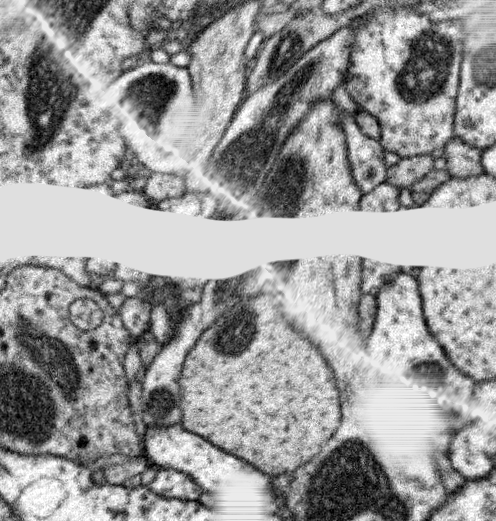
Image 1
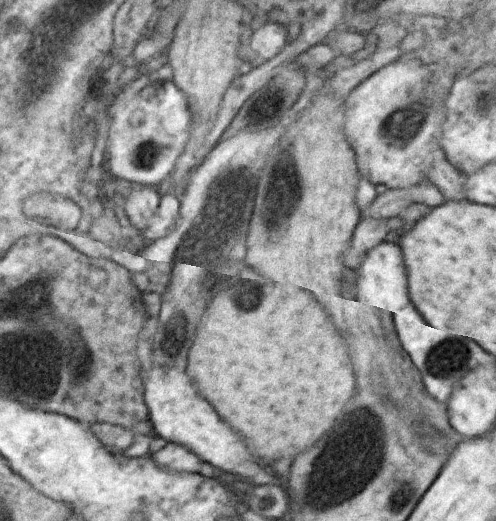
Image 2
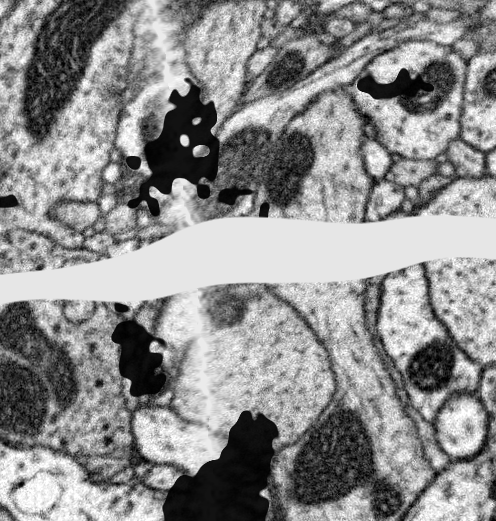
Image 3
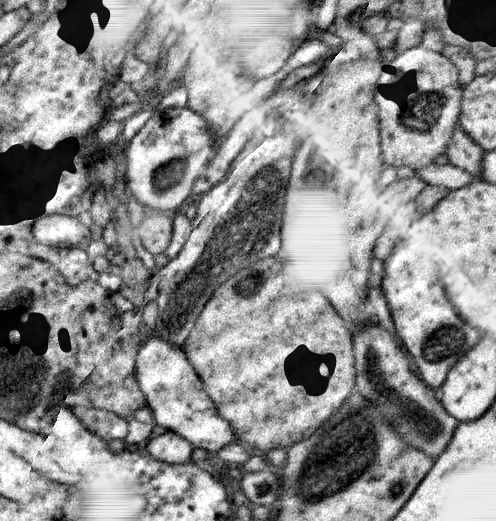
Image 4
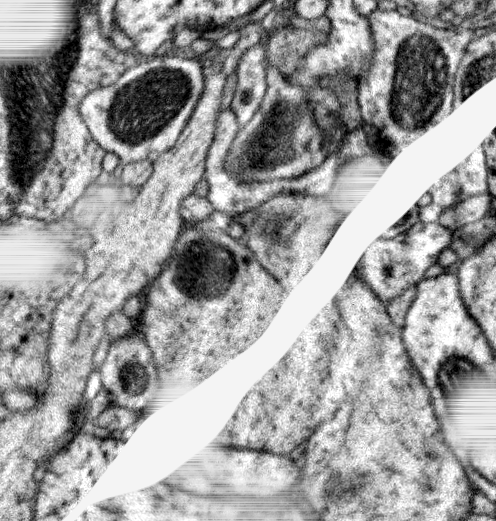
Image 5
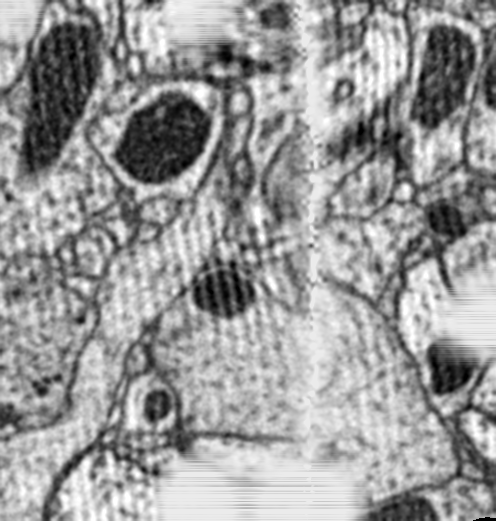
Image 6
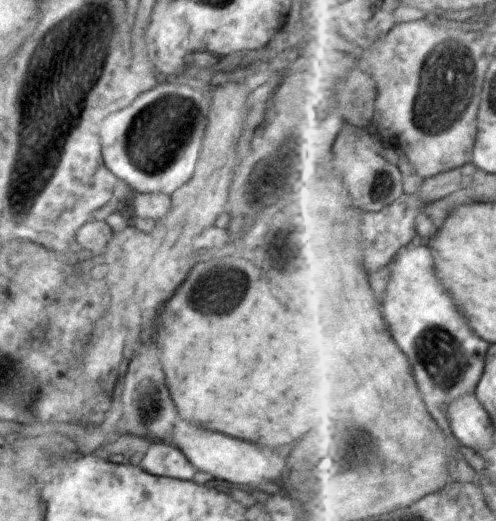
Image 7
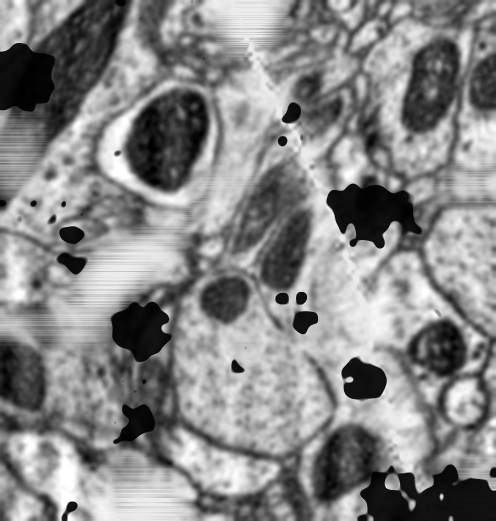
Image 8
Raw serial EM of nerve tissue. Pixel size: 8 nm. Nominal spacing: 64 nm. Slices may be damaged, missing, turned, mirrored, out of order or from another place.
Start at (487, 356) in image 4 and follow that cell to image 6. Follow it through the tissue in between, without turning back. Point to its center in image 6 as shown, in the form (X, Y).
(492, 443)

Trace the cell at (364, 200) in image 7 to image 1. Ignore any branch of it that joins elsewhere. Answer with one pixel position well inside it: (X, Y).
(369, 159)

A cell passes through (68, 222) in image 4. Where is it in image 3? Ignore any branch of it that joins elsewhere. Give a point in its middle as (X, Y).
(83, 216)

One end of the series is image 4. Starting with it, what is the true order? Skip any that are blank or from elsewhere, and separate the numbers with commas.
4, 2, 3, 1, 8, 7, 5, 6

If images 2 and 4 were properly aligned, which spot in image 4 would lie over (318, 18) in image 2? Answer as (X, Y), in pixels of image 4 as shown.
(322, 31)

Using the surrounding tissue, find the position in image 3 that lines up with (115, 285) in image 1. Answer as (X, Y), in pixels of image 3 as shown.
(102, 237)

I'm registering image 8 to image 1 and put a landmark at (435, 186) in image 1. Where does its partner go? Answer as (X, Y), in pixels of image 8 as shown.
(434, 211)

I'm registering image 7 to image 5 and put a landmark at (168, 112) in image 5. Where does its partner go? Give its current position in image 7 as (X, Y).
(184, 142)

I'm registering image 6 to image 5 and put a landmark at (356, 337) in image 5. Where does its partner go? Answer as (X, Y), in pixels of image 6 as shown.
(349, 333)

